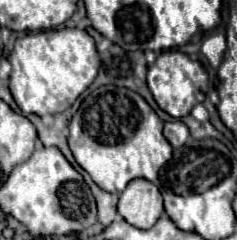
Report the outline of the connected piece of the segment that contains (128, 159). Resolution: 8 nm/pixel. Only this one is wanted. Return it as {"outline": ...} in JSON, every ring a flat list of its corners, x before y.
{"outline":[[106,85,94,89,74,113,68,145,78,165,100,189,124,191,138,177,156,181,158,171,170,161,172,145,162,135,162,125,156,111,136,91]]}

